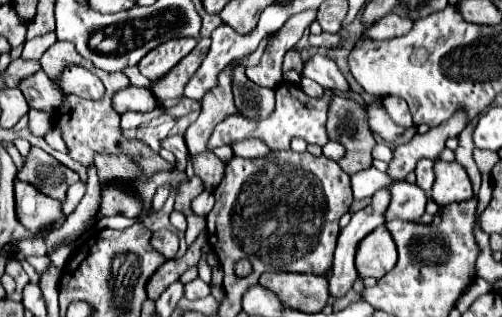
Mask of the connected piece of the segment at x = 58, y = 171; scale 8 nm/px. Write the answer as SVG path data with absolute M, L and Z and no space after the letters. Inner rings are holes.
M31 147L23 169L17 173L21 181L27 181L35 185L41 193L55 197L59 201L67 199L67 189L75 181L79 181L79 175L65 165L61 165L55 157L45 153L39 147Z

